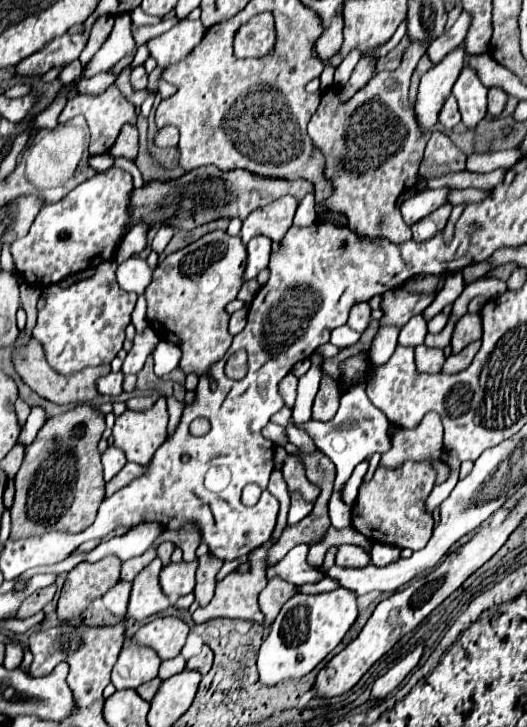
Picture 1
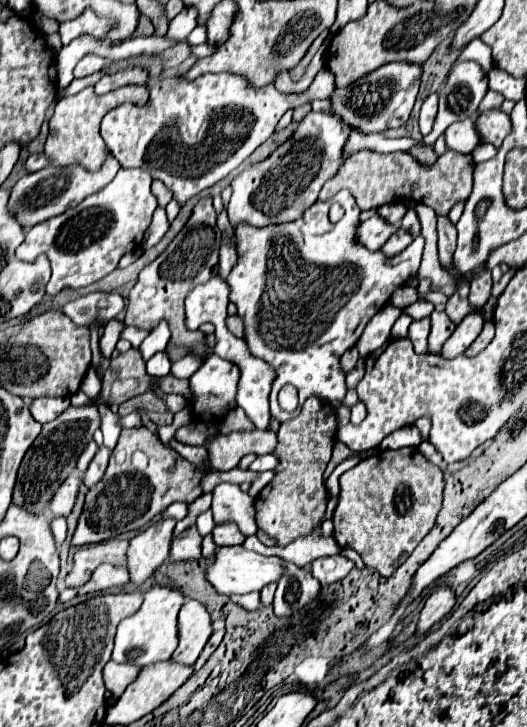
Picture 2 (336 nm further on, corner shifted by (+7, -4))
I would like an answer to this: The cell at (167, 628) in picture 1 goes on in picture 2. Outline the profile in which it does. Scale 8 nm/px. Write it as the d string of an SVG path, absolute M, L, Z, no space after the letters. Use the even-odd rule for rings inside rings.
M187 601L179 611L179 647L173 661L193 665L213 633L211 615L201 601Z

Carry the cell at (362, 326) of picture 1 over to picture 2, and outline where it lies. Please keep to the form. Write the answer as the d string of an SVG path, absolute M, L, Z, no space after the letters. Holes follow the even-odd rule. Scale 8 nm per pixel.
M387 305L387 307L383 307L383 311L373 315L373 319L367 323L367 327L357 343L361 357L371 355L375 349L379 349L391 337L391 327L399 319L401 313L403 313L403 309Z

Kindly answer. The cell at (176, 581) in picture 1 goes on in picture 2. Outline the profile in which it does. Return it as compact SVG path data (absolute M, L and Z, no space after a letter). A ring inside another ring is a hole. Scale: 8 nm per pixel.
M191 525L173 539L171 559L185 561L185 559L197 559L199 555L201 555L201 535L199 535L197 527Z

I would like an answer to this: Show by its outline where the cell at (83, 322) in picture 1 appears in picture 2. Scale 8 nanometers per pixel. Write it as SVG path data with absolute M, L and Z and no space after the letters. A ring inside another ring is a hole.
M117 319L111 320L105 326L103 337L101 337L101 341L99 341L103 357L107 357L107 359L111 357L111 353L113 353L113 349L115 349L115 345L117 345L117 341L119 341L119 337L121 337L123 327L124 322Z

